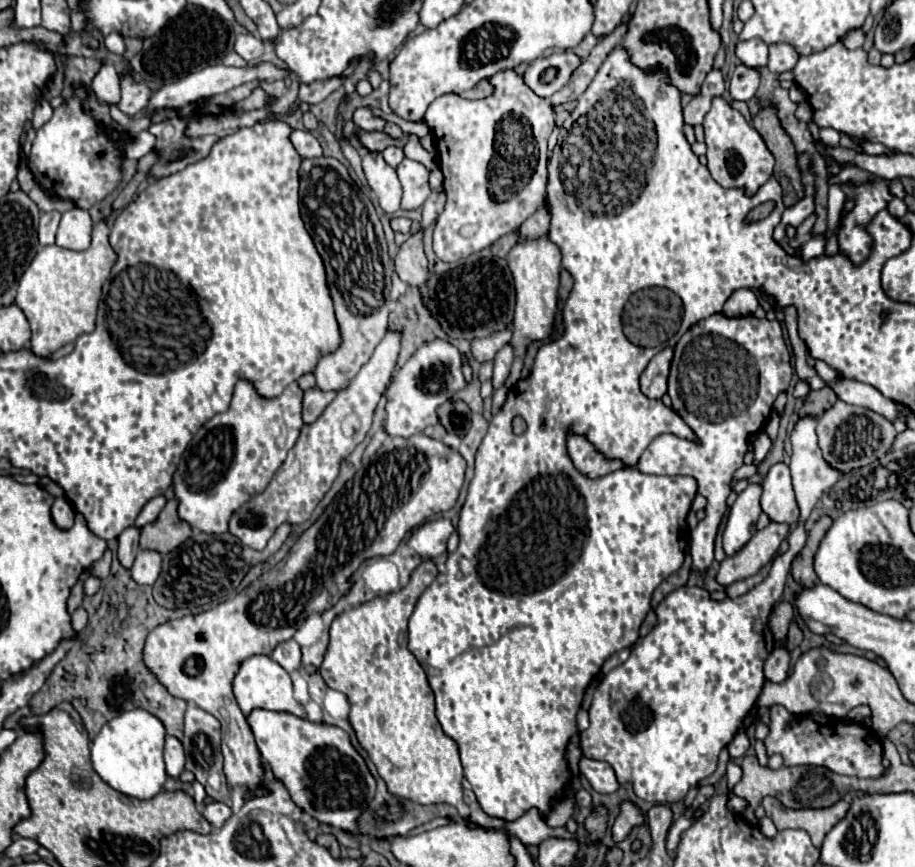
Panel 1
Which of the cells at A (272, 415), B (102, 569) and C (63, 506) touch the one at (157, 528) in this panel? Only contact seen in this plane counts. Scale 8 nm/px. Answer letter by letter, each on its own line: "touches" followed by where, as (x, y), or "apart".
A: touches (179, 516)
B: apart
C: apart

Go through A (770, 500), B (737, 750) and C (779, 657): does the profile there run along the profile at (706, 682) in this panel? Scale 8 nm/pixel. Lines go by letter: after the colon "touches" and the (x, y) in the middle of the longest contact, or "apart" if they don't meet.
A: touches (792, 484)
B: touches (733, 738)
C: touches (765, 662)

